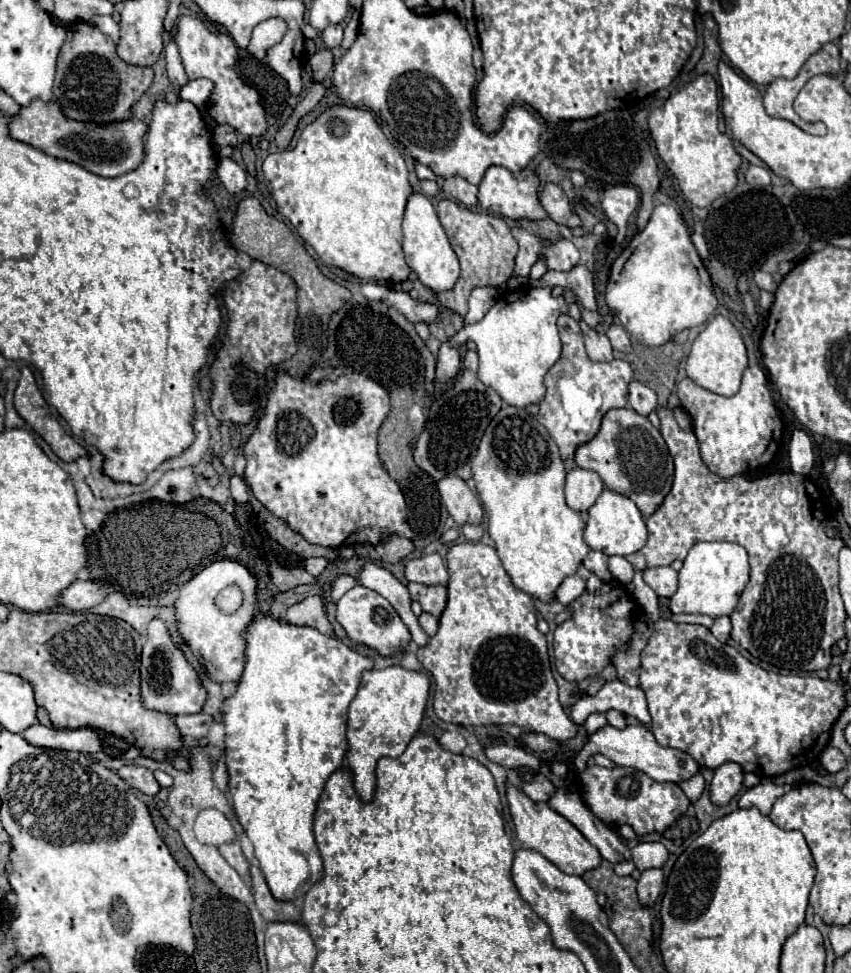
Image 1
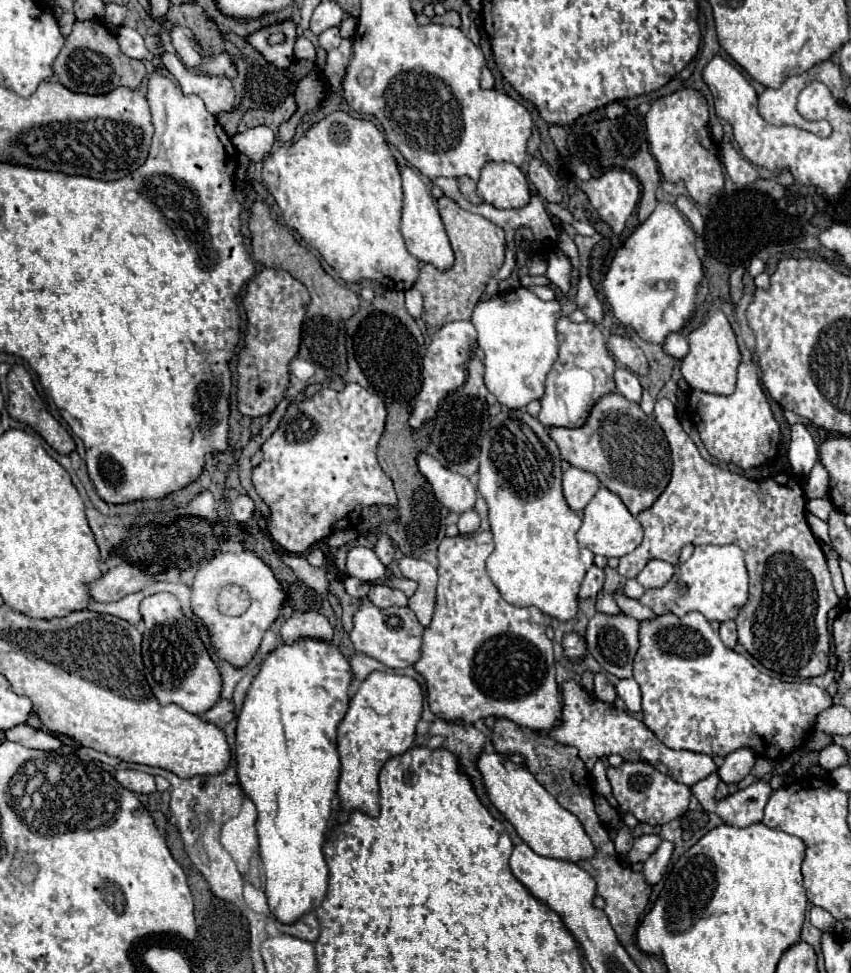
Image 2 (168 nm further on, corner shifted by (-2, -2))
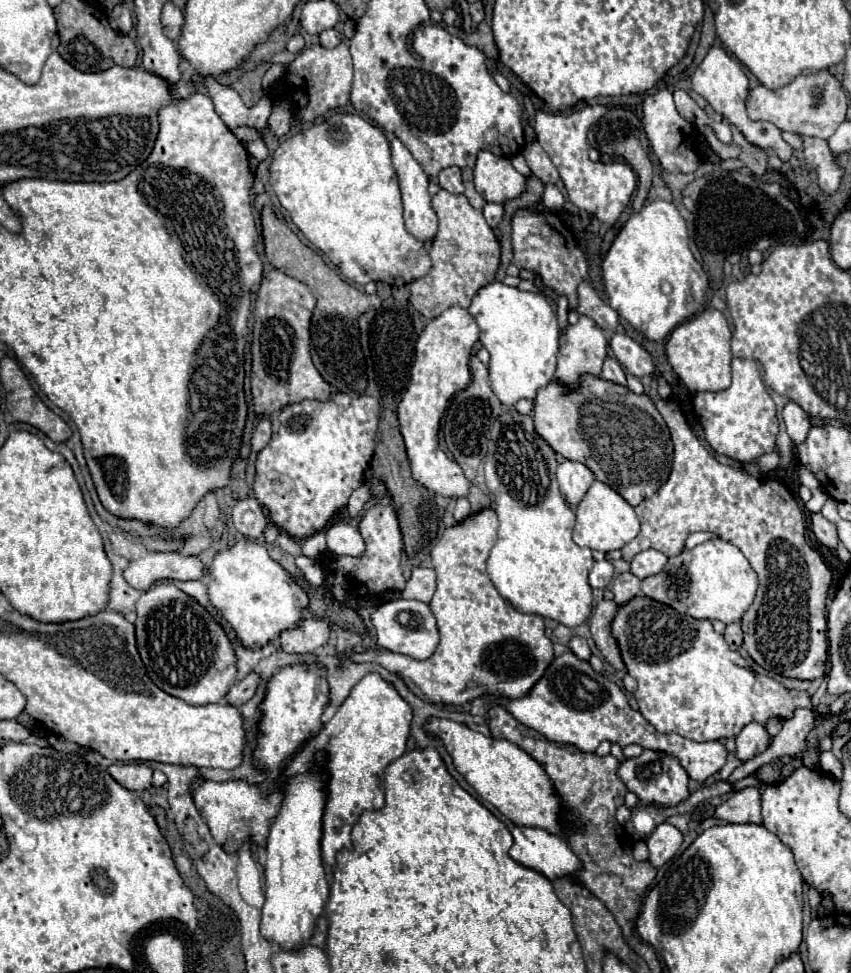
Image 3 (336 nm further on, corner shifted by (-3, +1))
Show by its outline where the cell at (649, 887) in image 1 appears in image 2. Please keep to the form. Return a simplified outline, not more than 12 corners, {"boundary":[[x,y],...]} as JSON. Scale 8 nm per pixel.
{"boundary":[[662,841],[644,863],[648,885],[656,885],[666,873],[672,843]]}

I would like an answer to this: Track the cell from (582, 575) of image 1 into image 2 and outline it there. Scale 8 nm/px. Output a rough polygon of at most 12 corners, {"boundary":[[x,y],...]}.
{"boundary":[[592,565],[580,585],[578,597],[596,597],[604,585],[604,571]]}

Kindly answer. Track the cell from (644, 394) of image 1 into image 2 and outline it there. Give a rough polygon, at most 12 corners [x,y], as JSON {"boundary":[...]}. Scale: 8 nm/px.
{"boundary":[[618,367],[614,379],[620,395],[640,403],[642,385],[630,369]]}

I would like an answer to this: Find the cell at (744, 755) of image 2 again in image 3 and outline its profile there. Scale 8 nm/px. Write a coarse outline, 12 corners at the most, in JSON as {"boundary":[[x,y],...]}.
{"boundary":[[747,724],[737,736],[739,760],[771,744],[765,724]]}

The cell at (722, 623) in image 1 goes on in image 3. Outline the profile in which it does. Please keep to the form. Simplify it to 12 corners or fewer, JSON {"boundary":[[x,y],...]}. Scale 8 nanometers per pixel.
{"boundary":[[737,622],[727,624],[723,636],[731,650],[743,644],[743,630]]}

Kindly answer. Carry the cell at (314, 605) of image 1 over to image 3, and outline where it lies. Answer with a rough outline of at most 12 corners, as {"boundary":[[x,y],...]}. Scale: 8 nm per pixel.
{"boundary":[[305,618],[281,634],[287,654],[307,654],[329,640],[327,622]]}

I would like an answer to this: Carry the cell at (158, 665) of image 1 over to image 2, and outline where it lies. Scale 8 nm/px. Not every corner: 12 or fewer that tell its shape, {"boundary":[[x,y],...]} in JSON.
{"boundary":[[170,593],[142,601],[146,681],[194,715],[222,679]]}

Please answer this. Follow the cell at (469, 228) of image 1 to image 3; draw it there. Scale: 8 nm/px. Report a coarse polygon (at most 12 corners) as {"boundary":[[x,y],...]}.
{"boundary":[[465,194],[433,196],[433,268],[409,284],[427,320],[495,280],[499,242]]}

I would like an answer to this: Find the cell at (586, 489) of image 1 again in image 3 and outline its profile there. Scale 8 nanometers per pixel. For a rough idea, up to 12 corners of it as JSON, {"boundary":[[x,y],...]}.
{"boundary":[[581,462],[557,468],[561,494],[573,506],[595,480]]}

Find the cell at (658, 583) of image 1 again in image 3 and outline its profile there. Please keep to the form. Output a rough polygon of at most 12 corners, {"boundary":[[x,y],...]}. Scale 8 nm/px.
{"boundary":[[643,550],[631,560],[637,578],[659,574],[667,556],[659,550]]}

